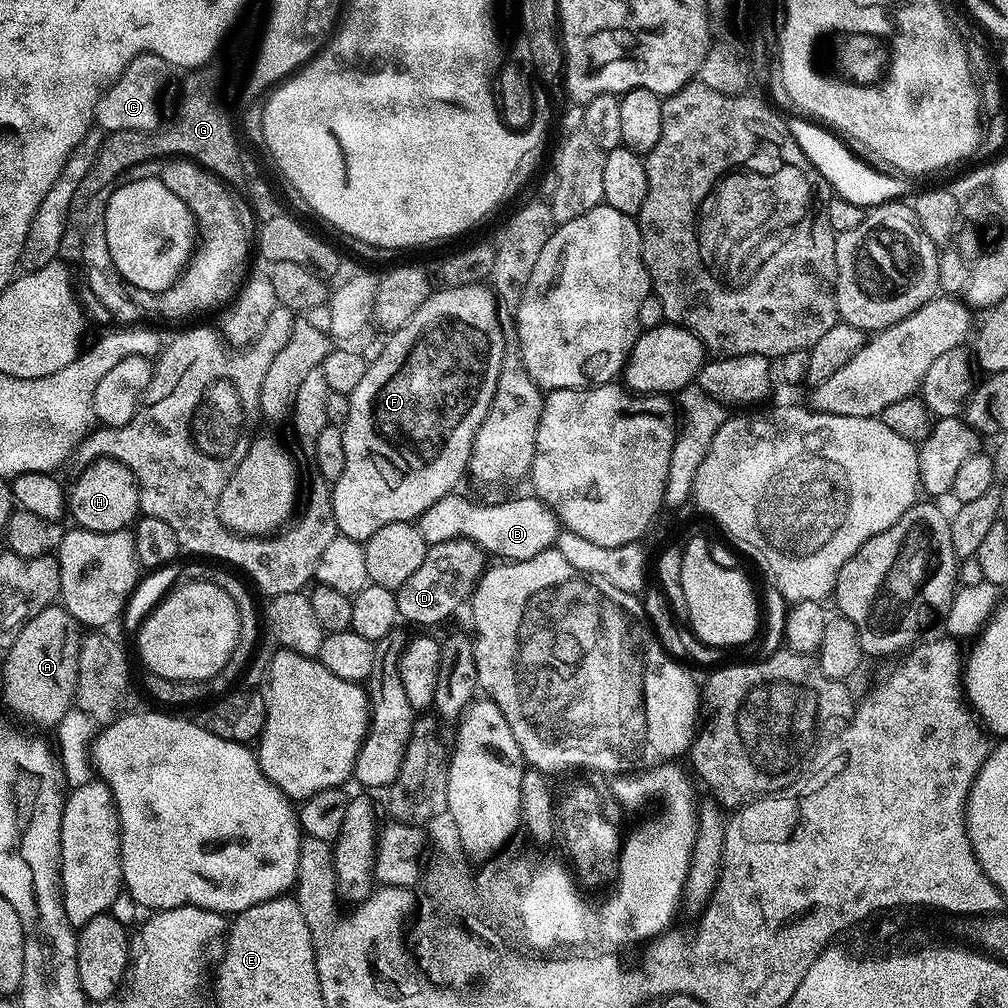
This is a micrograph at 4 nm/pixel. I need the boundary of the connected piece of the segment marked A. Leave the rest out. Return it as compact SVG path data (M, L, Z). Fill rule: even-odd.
M63 606L43 608L34 618L22 626L14 646L3 653L4 656L4 698L20 716L33 720L48 730L55 729L56 723L74 707L76 683L78 682L78 654L82 639L81 625Z

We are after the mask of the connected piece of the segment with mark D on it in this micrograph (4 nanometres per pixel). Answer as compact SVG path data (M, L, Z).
M459 538L431 545L426 558L422 558L422 566L418 566L418 570L414 570L414 574L410 574L410 578L406 578L406 582L402 582L402 586L395 589L399 619L401 621L409 620L412 624L440 624L447 616L454 615L456 607L463 600L465 603L471 597L476 581L485 571L486 563L484 564L484 560L486 561L484 549L477 546L472 540Z

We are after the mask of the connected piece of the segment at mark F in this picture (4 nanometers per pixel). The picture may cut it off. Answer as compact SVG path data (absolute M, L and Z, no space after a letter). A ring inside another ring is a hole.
M487 283L471 284L470 286L458 286L457 288L451 286L444 286L440 289L433 291L432 295L426 298L426 302L422 303L412 318L400 329L393 331L388 341L384 344L384 349L377 354L376 357L371 357L366 374L362 374L362 382L358 382L358 386L354 386L354 390L349 395L350 412L349 417L346 418L343 424L344 441L346 442L346 467L342 469L342 478L338 478L332 484L332 501L334 502L334 522L336 523L336 531L339 535L346 538L354 538L361 542L370 538L370 534L374 534L374 530L378 530L382 526L386 526L390 522L412 522L421 516L426 510L430 510L430 506L434 506L434 502L438 502L438 498L449 495L453 491L452 488L459 482L463 476L468 472L468 459L472 456L472 443L478 434L478 428L482 426L482 422L486 418L486 414L490 410L490 402L494 402L494 392L498 386L498 376L502 370L502 358L504 357L504 335L502 334L502 326L498 318L498 310L496 309L496 294L492 291Z

